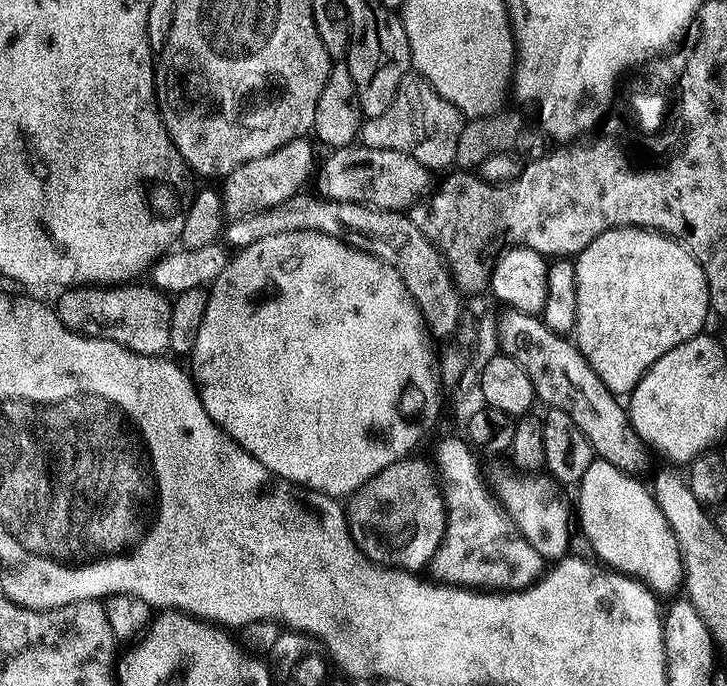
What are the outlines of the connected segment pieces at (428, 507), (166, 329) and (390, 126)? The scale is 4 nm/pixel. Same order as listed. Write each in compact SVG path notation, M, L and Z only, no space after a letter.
M405 458L386 466L346 500L348 529L362 554L384 568L415 573L429 563L444 537L444 493L433 465Z
M148 282L119 286L81 286L59 293L54 307L60 321L80 336L99 336L126 346L143 356L164 356L170 349L172 300Z
M409 74L402 78L398 94L394 94L394 102L386 106L386 114L369 116L361 123L358 140L366 148L410 154L410 158L418 158L418 162L429 170L451 169L456 163L458 138L465 123L459 110L428 80L419 74Z

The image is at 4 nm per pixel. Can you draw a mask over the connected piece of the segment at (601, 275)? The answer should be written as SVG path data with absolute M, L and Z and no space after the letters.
M647 228L606 230L606 234L598 234L598 238L594 238L594 242L590 242L590 246L586 246L580 251L575 257L574 263L576 266L576 293L578 294L578 314L576 315L574 329L574 343L586 358L586 362L590 362L594 374L598 374L598 378L602 378L604 385L617 398L624 398L632 393L634 386L638 386L638 382L646 374L646 370L650 370L650 366L654 366L654 362L658 362L658 358L662 358L662 354L666 354L666 350L674 350L674 346L682 346L682 342L699 336L705 331L704 323L707 322L708 316L710 317L706 274L700 263L692 257L692 253L680 241L665 236L663 232L654 232Z

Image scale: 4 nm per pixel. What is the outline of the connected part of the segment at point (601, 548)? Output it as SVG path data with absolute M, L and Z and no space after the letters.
M593 458L586 474L582 474L578 491L580 491L580 512L578 508L578 528L596 551L595 559L599 563L632 576L653 592L663 594L681 587L684 579L684 559L680 556L680 546L676 536L666 522L666 514L658 506L656 497L650 491L649 485L644 485L643 479L618 470L618 466L610 466L610 462Z

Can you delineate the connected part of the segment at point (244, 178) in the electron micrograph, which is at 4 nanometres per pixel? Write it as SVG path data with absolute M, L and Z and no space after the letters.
M308 138L291 140L283 144L278 150L274 150L268 156L254 158L250 162L242 162L239 166L232 169L229 176L223 177L222 201L224 203L224 215L228 218L238 216L249 216L255 212L266 210L270 206L278 206L278 202L286 202L295 192L301 191L305 187L304 183L308 180L308 175L313 175L314 164L312 168L312 144L313 141Z

